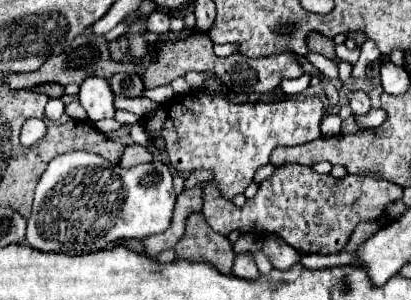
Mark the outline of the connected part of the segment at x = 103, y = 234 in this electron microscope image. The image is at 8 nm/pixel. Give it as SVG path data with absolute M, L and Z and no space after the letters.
M61 154L47 164L35 188L33 212L27 220L27 244L43 252L87 254L125 238L143 240L169 228L175 198L173 176L161 162L125 170L97 154Z

